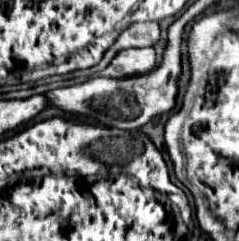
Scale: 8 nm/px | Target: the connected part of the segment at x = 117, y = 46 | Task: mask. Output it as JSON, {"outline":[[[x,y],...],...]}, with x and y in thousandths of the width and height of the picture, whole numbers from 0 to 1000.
{"outline":[[[561,91],[544,100],[469,183],[469,199],[452,199],[452,216],[435,224],[427,257],[393,282],[377,282],[385,307],[410,307],[427,282],[452,274],[452,257],[485,232],[485,216],[519,207],[519,199],[603,199],[603,191],[644,191],[669,158],[669,116],[661,91]]]}

